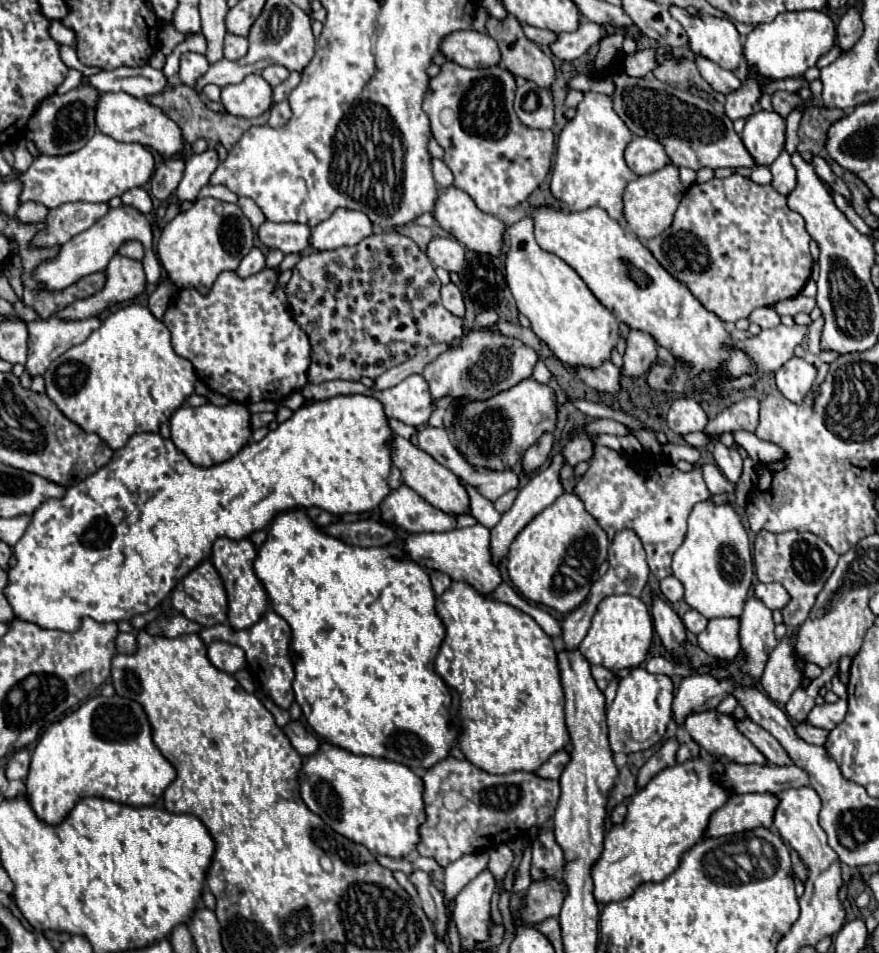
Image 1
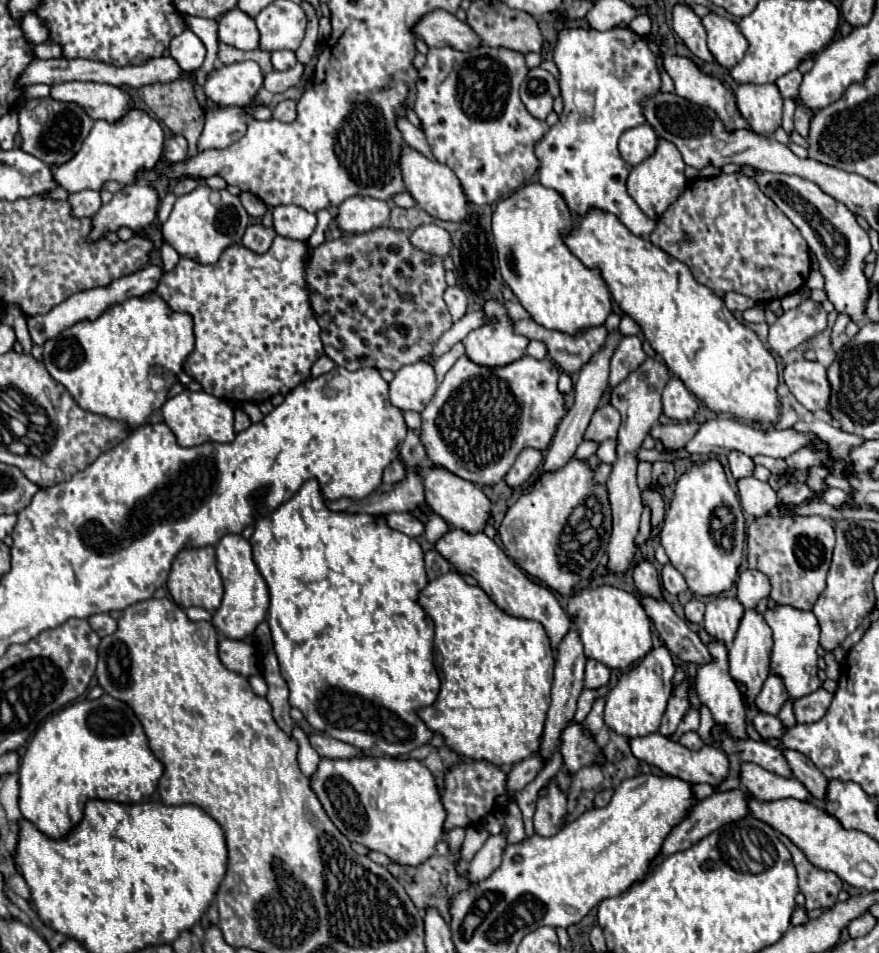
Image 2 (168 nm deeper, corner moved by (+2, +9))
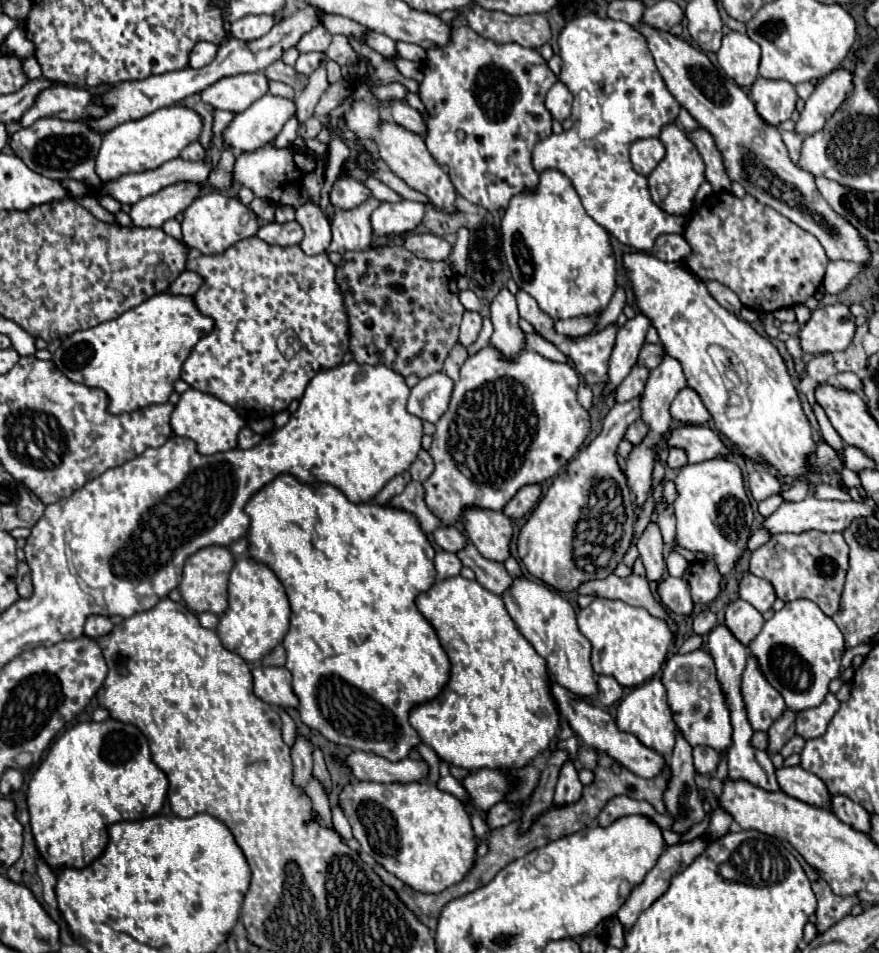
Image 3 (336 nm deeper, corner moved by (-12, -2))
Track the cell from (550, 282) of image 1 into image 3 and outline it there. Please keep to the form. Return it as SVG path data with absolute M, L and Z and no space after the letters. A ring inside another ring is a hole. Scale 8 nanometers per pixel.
M546 170L540 174L536 192L522 192L510 200L502 218L502 238L514 282L520 290L528 292L552 320L598 316L612 300L616 292L616 260L612 256L610 236L586 214L576 190L564 174Z

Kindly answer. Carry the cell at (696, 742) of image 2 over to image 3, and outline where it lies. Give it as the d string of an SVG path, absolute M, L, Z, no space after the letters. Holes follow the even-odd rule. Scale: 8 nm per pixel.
M696 746L694 748L694 768L698 774L714 774L716 766L718 766L718 752L714 748L708 746Z

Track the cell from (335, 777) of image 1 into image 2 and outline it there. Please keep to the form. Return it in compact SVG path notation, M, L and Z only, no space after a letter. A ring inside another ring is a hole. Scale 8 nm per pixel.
M366 755L366 757L354 757L354 759L322 759L320 765L318 765L318 771L314 773L312 777L312 789L314 793L318 795L324 811L328 813L330 821L348 837L348 841L356 841L360 845L364 845L366 849L370 851L378 851L378 853L384 853L388 855L394 863L398 865L406 865L406 867L418 867L422 865L426 859L430 859L434 853L436 853L436 843L442 841L444 837L444 821L446 821L446 809L442 805L442 799L440 799L440 793L438 793L438 787L436 787L436 781L432 777L432 773L416 759L406 759L406 761L400 761L400 759L394 759L394 757L372 757L372 755Z

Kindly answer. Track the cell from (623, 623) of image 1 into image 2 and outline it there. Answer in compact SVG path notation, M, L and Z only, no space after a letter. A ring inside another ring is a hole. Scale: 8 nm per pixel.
M610 585L584 587L568 599L566 611L584 645L584 655L604 663L608 669L624 671L652 649L650 619L634 593Z

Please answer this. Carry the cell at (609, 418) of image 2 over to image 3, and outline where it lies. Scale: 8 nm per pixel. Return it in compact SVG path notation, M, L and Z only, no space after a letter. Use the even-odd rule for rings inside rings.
M636 420L636 422L632 422L632 424L628 426L628 430L624 432L624 440L628 440L630 444L638 444L638 442L646 436L646 432L648 432L646 424L644 424L642 420Z

